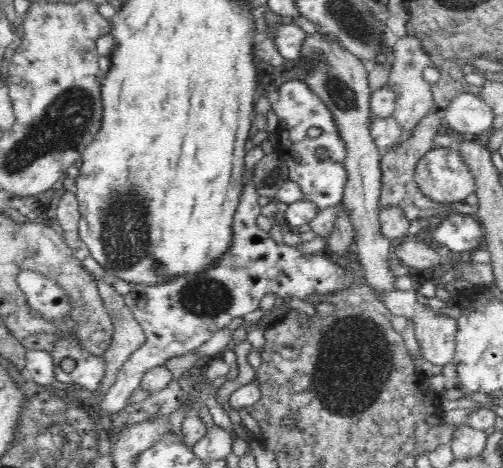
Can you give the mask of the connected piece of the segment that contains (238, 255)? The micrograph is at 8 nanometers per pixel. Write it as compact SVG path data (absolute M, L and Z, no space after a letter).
M261 144L246 153L245 184L233 218L231 247L218 264L198 274L174 276L162 284L134 285L125 296L126 307L142 326L147 340L122 365L113 385L100 401L96 413L102 418L113 418L125 410L131 394L141 386L145 372L200 348L216 332L226 330L235 318L258 310L266 294L274 294L287 302L293 299L304 301L311 295L344 293L355 286L357 280L343 268L341 261L334 264L326 252L302 254L294 245L278 245L268 232L256 225L262 206L258 205L259 194L251 178L254 167L264 155Z

